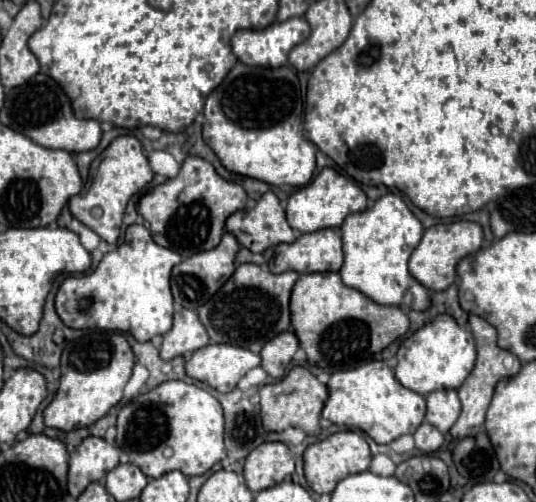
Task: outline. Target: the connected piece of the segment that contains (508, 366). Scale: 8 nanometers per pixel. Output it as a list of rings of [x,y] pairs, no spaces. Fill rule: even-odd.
[[[469,315],[469,327],[471,327],[475,343],[477,343],[477,361],[475,361],[475,367],[469,373],[469,377],[457,389],[457,395],[459,395],[459,401],[461,401],[463,409],[461,409],[461,417],[449,429],[453,439],[471,437],[471,435],[477,435],[481,431],[483,421],[485,421],[485,413],[487,413],[487,407],[491,403],[491,397],[493,397],[497,381],[503,379],[503,377],[513,377],[519,371],[519,359],[515,355],[511,355],[509,351],[499,349],[497,331],[495,331],[493,325],[489,325],[485,319],[481,319],[477,315]]]

